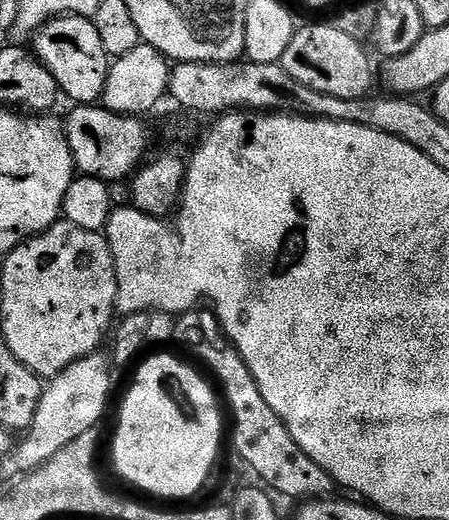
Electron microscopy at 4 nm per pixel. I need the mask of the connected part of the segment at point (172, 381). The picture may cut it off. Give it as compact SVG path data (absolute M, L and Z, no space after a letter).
M156 354L153 358L148 358L136 370L136 379L132 382L132 387L128 390L128 395L124 398L124 403L120 406L120 419L116 422L116 435L112 438L112 462L116 465L116 470L132 486L137 486L140 490L145 490L148 494L153 494L156 498L192 498L204 486L204 481L212 474L212 465L216 462L216 457L220 454L220 410L216 407L218 394L208 387L208 382L192 366L187 366L184 362L179 362L172 354Z

